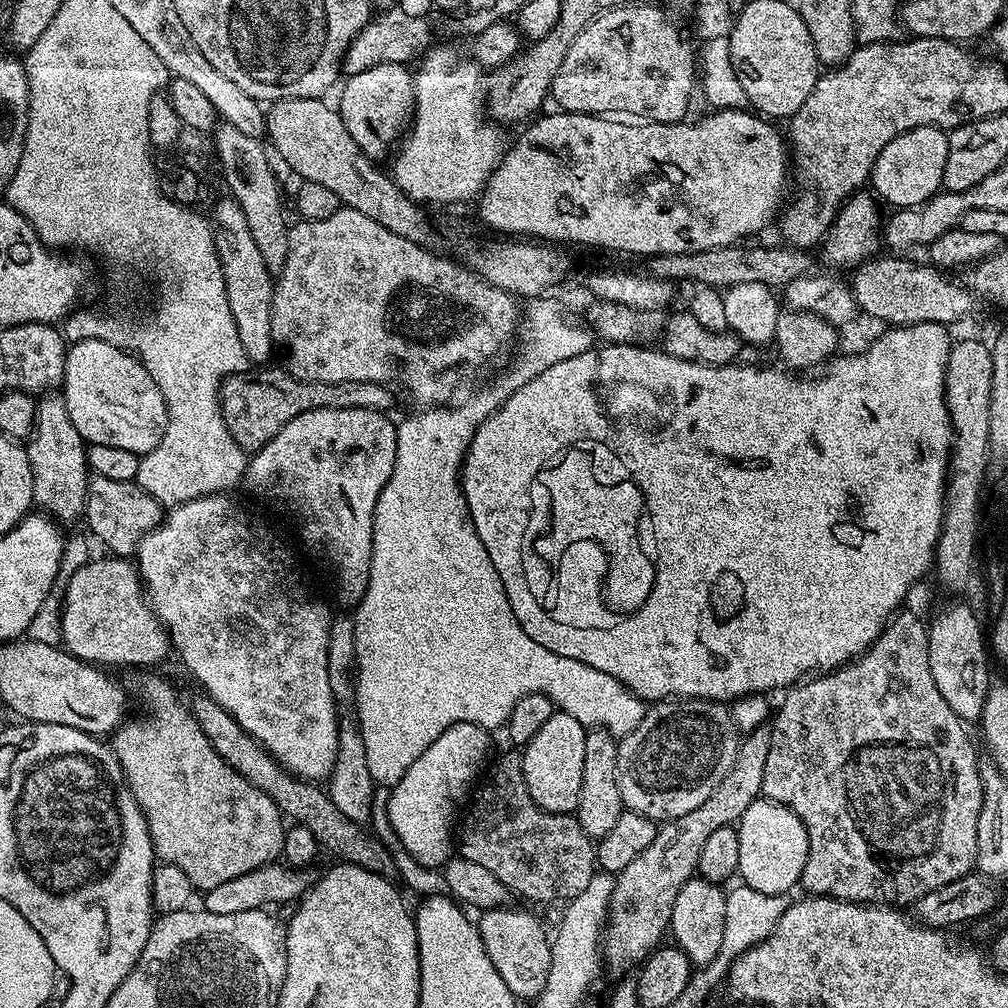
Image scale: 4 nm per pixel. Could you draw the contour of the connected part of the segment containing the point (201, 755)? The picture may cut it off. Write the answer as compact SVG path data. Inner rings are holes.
M152 670L141 672L144 672L141 676L133 678L130 692L133 697L136 695L140 699L144 716L137 720L129 719L117 728L111 737L110 747L124 767L128 788L146 818L152 848L157 857L163 863L178 866L182 874L190 878L193 889L204 894L222 882L230 882L240 875L250 874L259 867L273 863L283 853L286 831L286 820L279 806L219 756L192 716L191 707L185 701L184 704L180 701L170 681L155 676Z

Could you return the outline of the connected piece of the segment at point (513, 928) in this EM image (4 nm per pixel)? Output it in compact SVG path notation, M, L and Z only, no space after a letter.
M505 906L489 908L478 916L478 927L482 946L486 946L486 954L490 954L490 962L494 962L494 970L498 970L502 982L510 986L512 995L517 1001L535 1001L542 994L549 977L552 940L549 933L544 933L540 920L532 912L523 912L520 908Z

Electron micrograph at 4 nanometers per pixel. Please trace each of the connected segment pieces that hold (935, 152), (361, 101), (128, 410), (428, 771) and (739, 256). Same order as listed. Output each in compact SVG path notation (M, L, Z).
M922 126L909 132L904 132L901 136L896 136L884 149L880 157L876 159L876 164L872 167L870 184L876 187L875 195L881 201L885 200L896 210L906 208L917 209L928 203L933 196L941 191L944 182L944 171L946 170L946 154L948 153L948 132L942 128L931 128Z
M379 64L362 74L354 74L343 81L338 111L350 138L373 162L380 162L384 155L397 147L406 125L411 121L416 107L413 73L403 64Z
M105 340L75 341L68 350L62 395L70 422L74 422L74 430L78 430L85 445L119 446L121 450L143 454L162 442L162 434L168 425L168 407L162 398L162 390L158 390L154 378L150 378L139 359L125 349L107 344Z
M455 723L440 734L410 766L399 782L391 787L387 818L398 838L402 840L404 848L426 868L439 869L453 857L456 827L475 787L474 780L486 760L490 748L489 736L491 736L489 731L476 723Z
M733 246L730 248L715 248L705 252L695 252L694 254L662 254L653 256L647 261L647 271L651 275L657 276L660 280L696 280L697 285L708 285L712 288L725 290L738 285L738 283L760 282L767 284L773 290L780 290L792 280L800 280L809 275L812 260L807 251L803 248L793 248L791 246L779 246L780 248L744 248L748 246Z

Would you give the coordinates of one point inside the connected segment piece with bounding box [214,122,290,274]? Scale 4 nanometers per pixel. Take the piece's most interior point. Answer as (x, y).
(249, 174)

